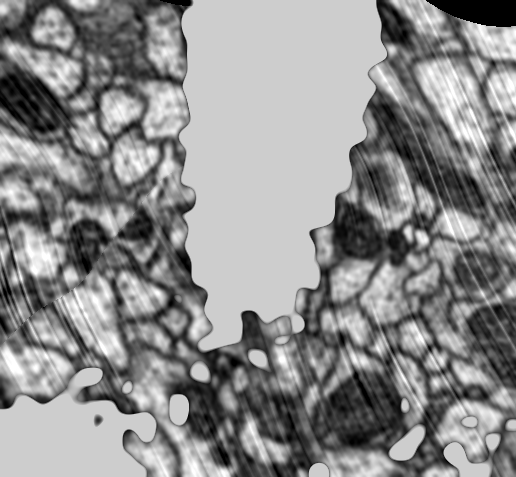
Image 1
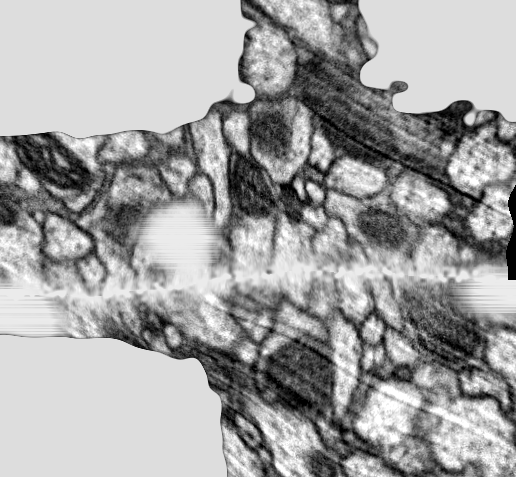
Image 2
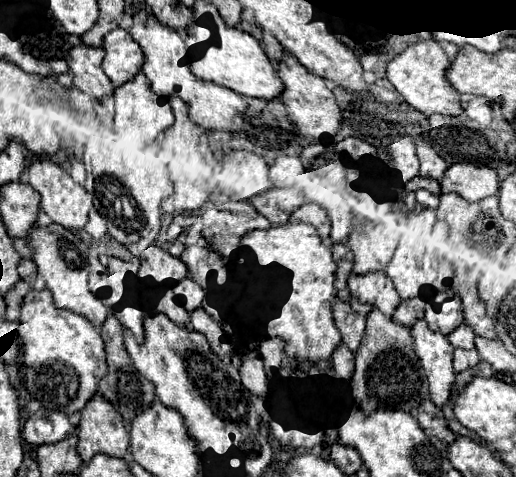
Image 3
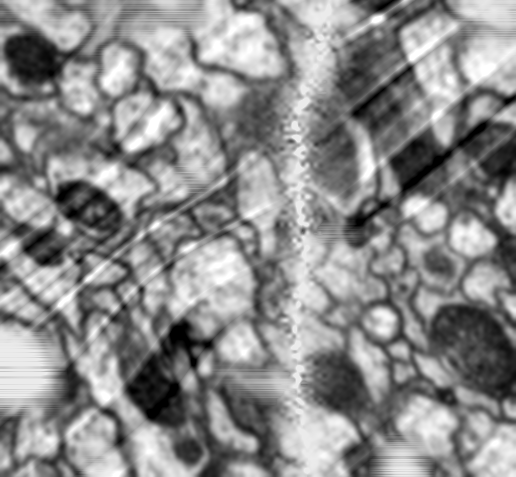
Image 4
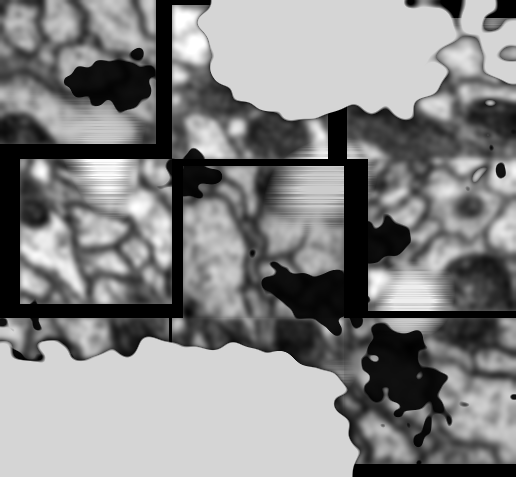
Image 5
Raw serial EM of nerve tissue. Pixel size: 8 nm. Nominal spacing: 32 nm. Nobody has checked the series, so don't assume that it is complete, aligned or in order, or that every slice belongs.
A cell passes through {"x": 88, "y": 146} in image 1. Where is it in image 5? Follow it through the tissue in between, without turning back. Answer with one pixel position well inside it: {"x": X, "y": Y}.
{"x": 17, "y": 18}

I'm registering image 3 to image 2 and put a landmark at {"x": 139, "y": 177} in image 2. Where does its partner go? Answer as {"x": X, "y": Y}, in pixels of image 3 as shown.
{"x": 232, "y": 212}

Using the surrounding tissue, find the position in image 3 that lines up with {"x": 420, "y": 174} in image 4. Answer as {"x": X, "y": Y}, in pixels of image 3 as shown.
{"x": 463, "y": 145}

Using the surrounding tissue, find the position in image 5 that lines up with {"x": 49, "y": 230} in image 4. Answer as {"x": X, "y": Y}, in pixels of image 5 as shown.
{"x": 27, "y": 177}

